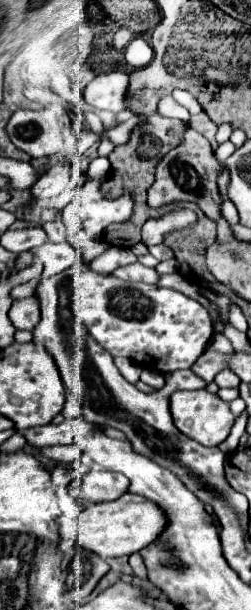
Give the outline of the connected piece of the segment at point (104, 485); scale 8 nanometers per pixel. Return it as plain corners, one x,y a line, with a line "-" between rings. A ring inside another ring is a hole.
91,471
83,479
69,485
69,493
73,497
85,497
91,503
113,501
127,493
129,479
121,473
111,471

